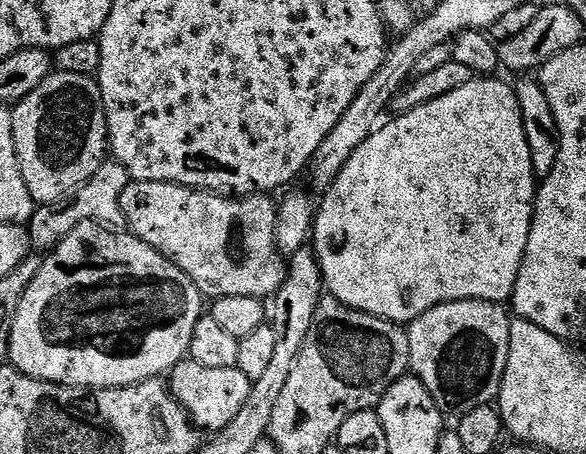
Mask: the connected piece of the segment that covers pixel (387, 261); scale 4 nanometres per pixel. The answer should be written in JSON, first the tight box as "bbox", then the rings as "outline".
{"bbox":[310,32,538,324],"outline":[[[410,32],[402,37],[393,52],[391,49],[387,53],[378,72],[356,94],[350,108],[343,113],[339,123],[327,134],[327,138],[323,140],[312,157],[310,166],[316,185],[324,186],[332,183],[328,195],[324,198],[324,203],[318,206],[318,213],[314,218],[314,238],[320,241],[317,246],[314,246],[314,253],[320,260],[320,273],[327,293],[352,310],[360,310],[364,314],[375,318],[384,318],[388,322],[397,324],[413,322],[418,316],[422,316],[427,310],[439,306],[443,302],[507,303],[514,292],[518,272],[522,268],[522,260],[526,256],[526,244],[530,240],[532,216],[536,212],[536,195],[538,193],[538,179],[536,173],[532,171],[530,144],[526,144],[526,128],[522,128],[520,105],[516,99],[515,89],[511,85],[507,86],[504,82],[475,80],[463,84],[460,88],[438,96],[437,99],[432,99],[420,107],[414,108],[410,113],[400,116],[396,122],[397,126],[392,130],[392,135],[380,134],[377,136],[377,154],[363,146],[381,122],[384,110],[386,112],[389,109],[393,99],[403,91],[419,69],[418,52],[412,50],[414,33]]]}

